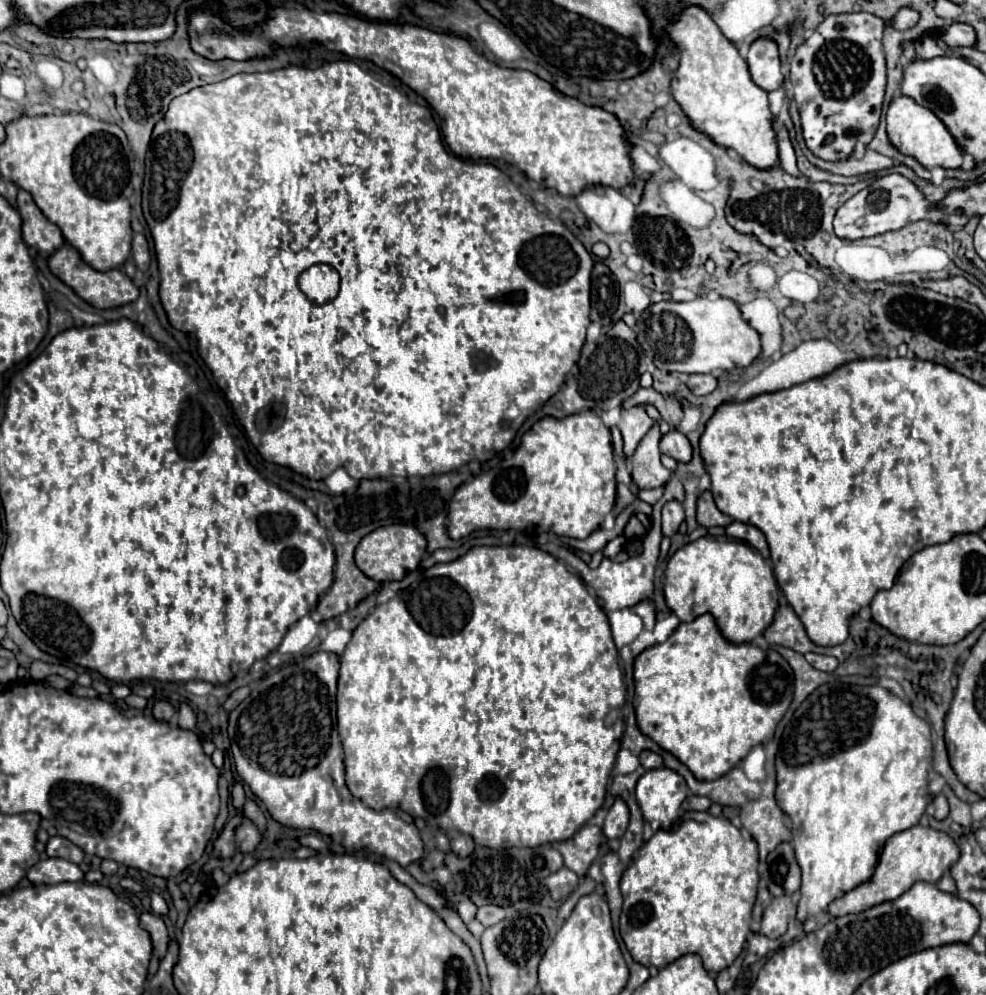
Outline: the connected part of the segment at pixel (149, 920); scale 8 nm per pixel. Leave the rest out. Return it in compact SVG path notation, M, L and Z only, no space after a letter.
M142 912L140 916L140 926L144 930L148 930L150 938L152 938L152 958L150 958L150 968L148 968L148 976L154 976L158 970L158 962L164 958L166 954L166 946L168 946L168 930L166 924L162 920L162 916L152 914L152 912Z

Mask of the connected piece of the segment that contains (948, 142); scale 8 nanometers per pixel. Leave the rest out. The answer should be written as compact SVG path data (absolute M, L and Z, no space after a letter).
M904 94L892 98L888 112L886 112L886 120L888 120L890 142L902 154L914 156L928 170L934 168L934 166L942 166L942 168L960 168L962 166L962 158L964 158L962 148L952 138L952 134L944 126L944 122L930 108L916 104L914 98L904 96Z

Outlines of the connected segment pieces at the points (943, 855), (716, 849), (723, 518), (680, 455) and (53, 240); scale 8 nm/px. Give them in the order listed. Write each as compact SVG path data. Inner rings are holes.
M920 824L912 826L908 830L902 830L886 842L874 876L868 882L860 884L858 888L850 890L846 896L834 900L830 906L830 912L834 916L858 914L858 912L864 912L882 902L896 900L918 880L932 882L932 884L938 882L940 876L954 864L954 860L958 860L958 846L946 832L934 830L930 826L920 826Z
M684 812L668 830L658 830L640 850L638 850L638 858L634 858L634 862L630 864L630 868L622 874L622 882L620 882L620 890L624 896L624 906L622 906L622 914L620 914L620 934L622 940L628 948L628 952L632 954L632 958L644 966L656 966L656 968L664 968L668 964L672 964L674 960L678 960L684 954L698 954L704 962L704 968L708 972L720 972L724 968L728 968L742 952L744 942L746 942L746 934L750 930L750 920L752 920L752 906L756 900L756 886L758 886L758 846L754 844L752 838L742 836L742 832L726 818L716 818L710 812Z
M706 490L698 496L698 524L704 526L704 528L710 528L710 526L728 526L732 522L730 516L726 516L724 512L720 512L712 500L712 492Z
M670 428L670 432L660 438L660 452L678 462L688 462L692 458L692 446L688 438L674 428Z
M18 190L18 210L22 216L22 238L28 246L36 246L42 256L50 256L64 244L60 228L42 214L30 192Z

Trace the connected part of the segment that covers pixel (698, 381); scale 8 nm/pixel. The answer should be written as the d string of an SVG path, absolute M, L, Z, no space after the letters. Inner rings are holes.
M690 374L686 378L686 386L694 396L704 396L718 386L718 380L714 374Z

